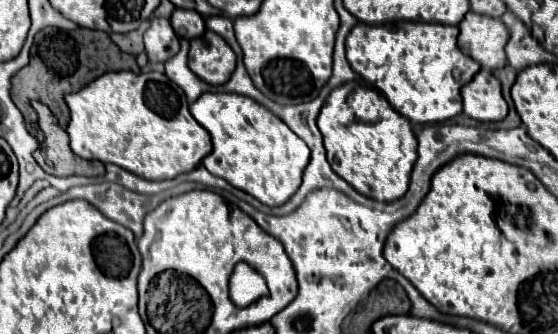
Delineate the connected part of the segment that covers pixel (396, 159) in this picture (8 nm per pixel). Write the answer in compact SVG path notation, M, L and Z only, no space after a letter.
M361 78L339 86L325 100L317 124L331 168L359 194L379 202L393 202L405 196L417 160L417 140L409 120L397 114L375 86Z

